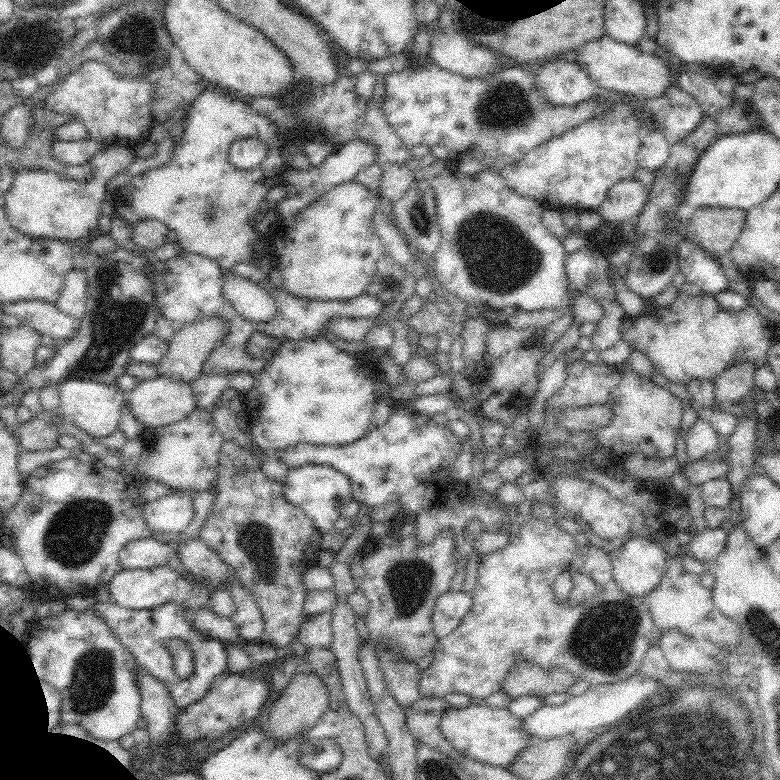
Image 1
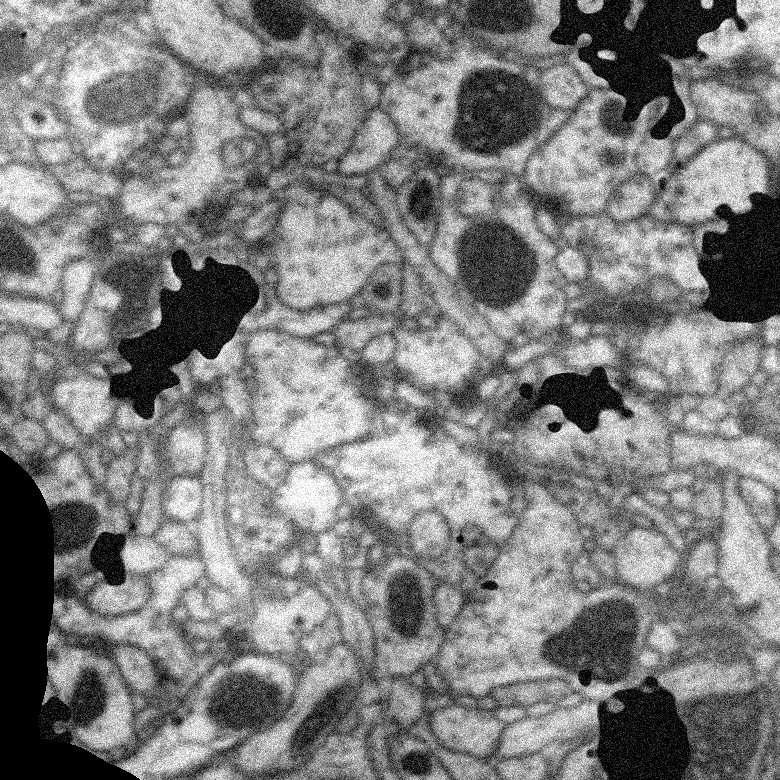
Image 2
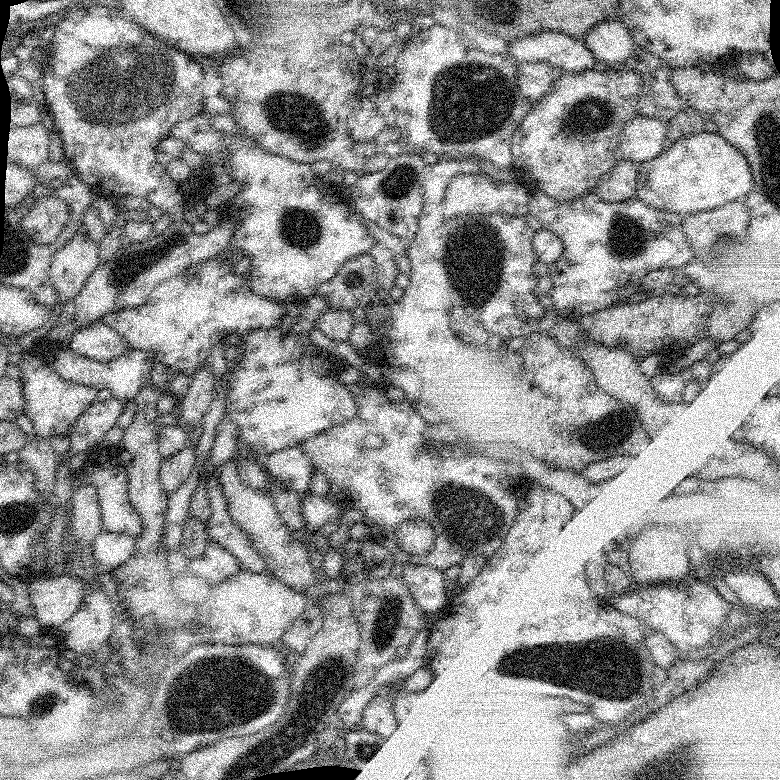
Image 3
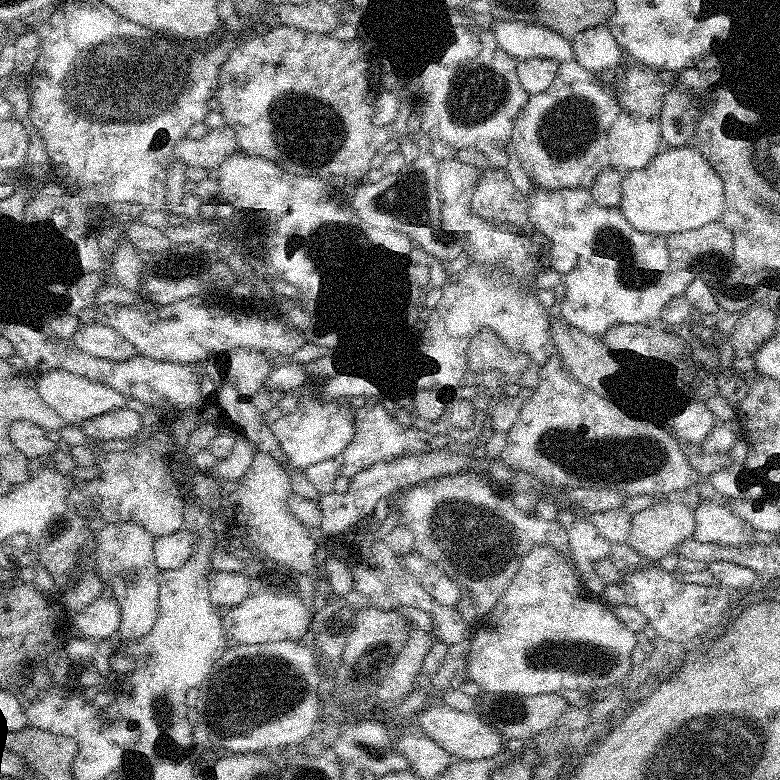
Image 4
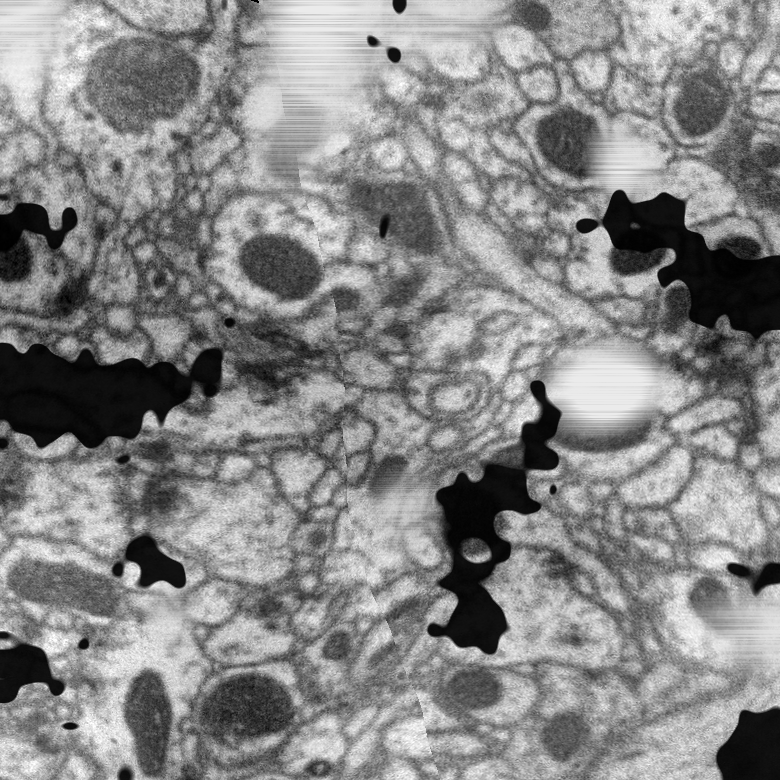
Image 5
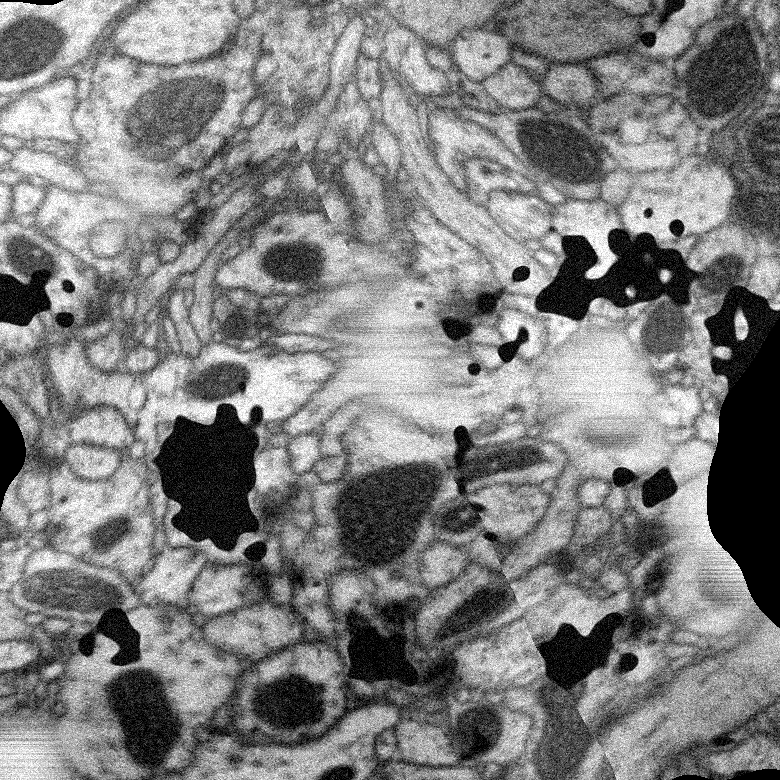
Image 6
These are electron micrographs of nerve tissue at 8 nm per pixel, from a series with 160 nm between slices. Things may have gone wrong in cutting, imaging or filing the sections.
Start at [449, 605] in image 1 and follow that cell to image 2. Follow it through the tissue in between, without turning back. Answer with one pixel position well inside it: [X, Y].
[448, 602]

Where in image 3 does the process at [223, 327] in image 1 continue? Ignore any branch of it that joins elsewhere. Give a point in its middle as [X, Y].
[144, 584]

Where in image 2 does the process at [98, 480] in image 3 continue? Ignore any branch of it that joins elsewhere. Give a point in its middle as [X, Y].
[177, 538]

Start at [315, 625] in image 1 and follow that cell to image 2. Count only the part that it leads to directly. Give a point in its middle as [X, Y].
[329, 634]

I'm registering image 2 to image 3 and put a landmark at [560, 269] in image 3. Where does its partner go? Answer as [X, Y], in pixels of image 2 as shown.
[576, 286]

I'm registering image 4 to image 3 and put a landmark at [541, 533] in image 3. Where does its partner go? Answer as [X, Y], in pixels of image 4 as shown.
[553, 551]

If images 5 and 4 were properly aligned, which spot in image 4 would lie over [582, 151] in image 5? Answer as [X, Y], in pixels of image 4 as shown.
[572, 144]

